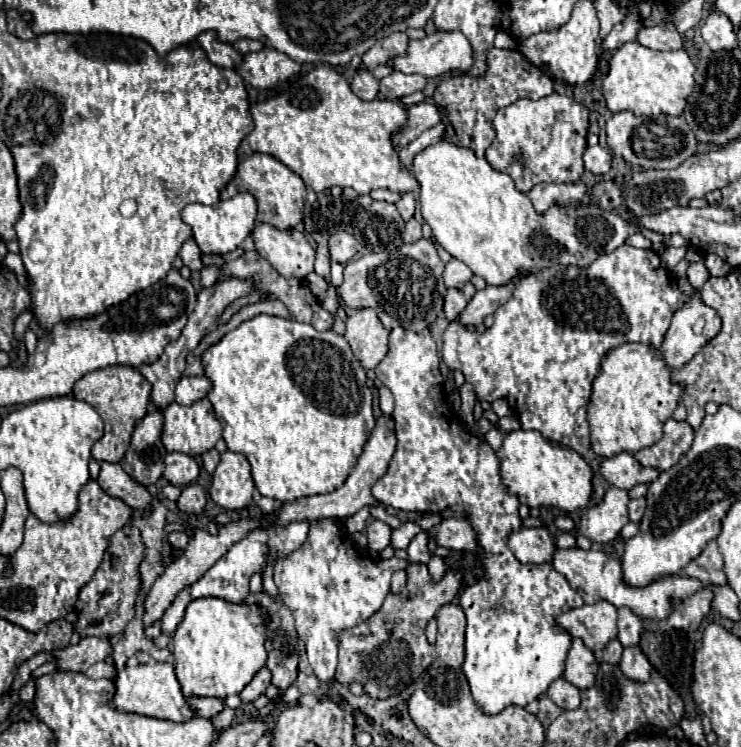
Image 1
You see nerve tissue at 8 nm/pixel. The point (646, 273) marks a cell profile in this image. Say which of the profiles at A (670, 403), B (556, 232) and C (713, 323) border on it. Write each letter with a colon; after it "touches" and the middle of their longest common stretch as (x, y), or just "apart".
A: touches (597, 375)
B: touches (571, 264)
C: touches (671, 319)

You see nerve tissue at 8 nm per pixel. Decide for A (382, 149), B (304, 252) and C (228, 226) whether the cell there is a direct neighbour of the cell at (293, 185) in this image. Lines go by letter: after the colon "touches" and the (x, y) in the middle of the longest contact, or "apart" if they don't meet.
A: touches (281, 162)
B: touches (275, 227)
C: touches (252, 195)

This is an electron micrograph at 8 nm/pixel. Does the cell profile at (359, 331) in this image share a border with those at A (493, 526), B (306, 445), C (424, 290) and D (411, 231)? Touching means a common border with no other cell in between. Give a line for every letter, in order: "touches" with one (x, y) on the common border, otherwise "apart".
A: touches (385, 353)
B: touches (353, 353)
C: touches (377, 316)
D: apart

